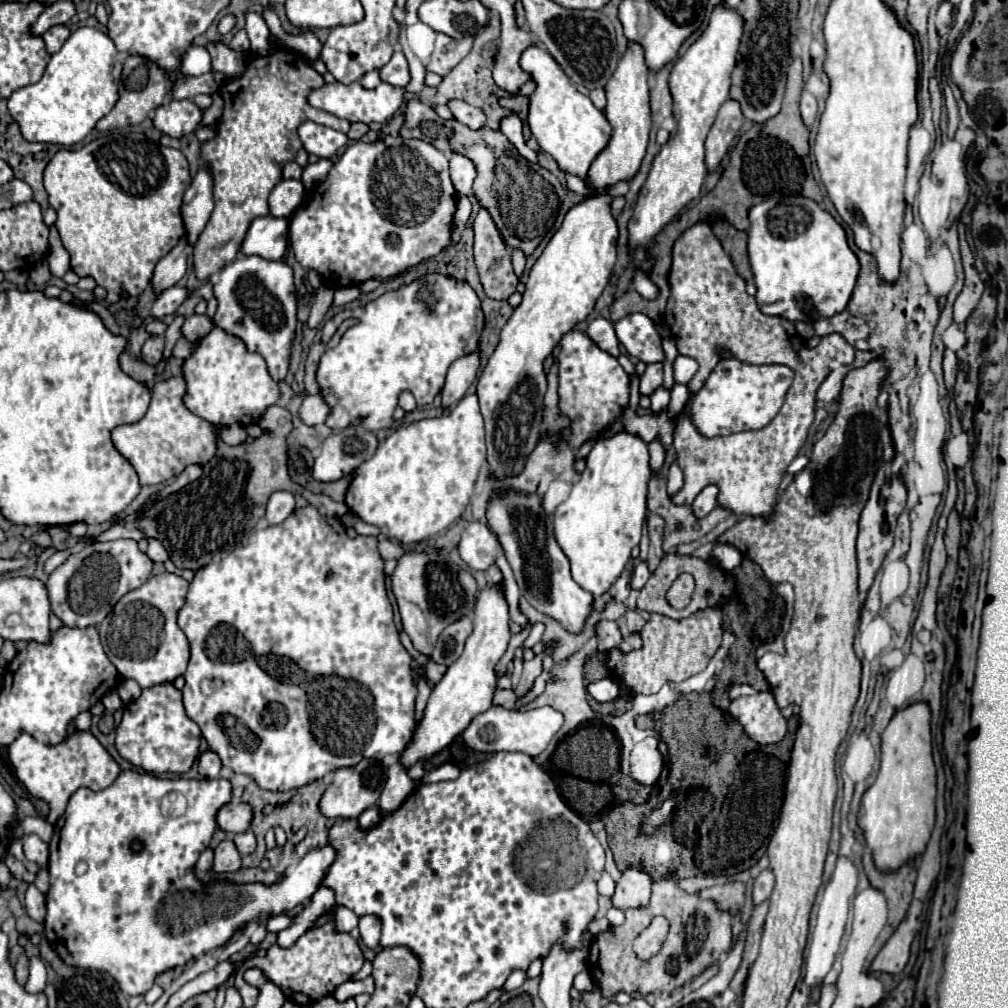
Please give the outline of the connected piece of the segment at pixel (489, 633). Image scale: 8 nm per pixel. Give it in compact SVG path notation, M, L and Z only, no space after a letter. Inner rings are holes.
M491 585L483 589L475 603L473 613L473 633L469 635L465 643L463 655L449 665L443 679L433 687L433 693L423 709L423 717L415 729L415 735L411 743L399 753L399 761L403 769L413 767L419 761L427 761L441 749L445 749L457 735L461 735L475 715L487 711L493 705L493 693L495 693L495 665L505 653L511 631L509 631L509 605L505 601L503 585Z

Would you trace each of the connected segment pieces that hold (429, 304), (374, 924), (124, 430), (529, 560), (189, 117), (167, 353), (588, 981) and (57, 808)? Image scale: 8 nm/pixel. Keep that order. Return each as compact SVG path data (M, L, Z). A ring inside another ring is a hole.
M429 273L423 275L421 279L381 295L375 301L369 301L365 307L359 309L343 309L337 313L333 319L325 321L323 325L323 335L321 341L327 343L341 321L347 317L357 317L359 323L355 327L349 327L345 335L341 337L339 345L335 349L327 349L321 355L321 361L317 365L317 383L321 389L321 395L325 403L329 405L329 415L327 415L327 425L335 431L341 431L345 427L363 427L367 431L379 431L387 429L393 425L393 411L397 407L397 399L403 391L413 393L415 401L419 407L431 403L435 395L443 389L445 375L449 365L473 353L479 345L481 331L485 327L485 319L481 313L481 301L477 293L469 287L465 281L457 281L453 277L441 275L441 273Z
M363 915L363 919L359 919L359 933L363 943L369 949L375 949L379 945L379 935L381 935L381 921L377 915Z
M171 377L167 381L157 381L153 387L153 397L149 411L137 423L117 425L111 431L115 449L133 465L139 475L141 485L157 485L167 479L177 477L187 465L205 465L217 451L217 425L193 415L183 405L183 395L187 393L187 383L183 377Z
M517 491L497 495L489 501L487 521L491 531L499 537L521 595L537 611L559 621L569 633L583 633L583 625L593 609L593 595L573 581L569 561L553 537L551 519L543 513L541 499L537 495L521 495Z
M169 101L155 111L153 125L169 137L183 137L195 131L201 123L201 109L193 101Z
M175 317L173 319L173 323L169 325L169 329L167 329L167 333L165 333L165 348L163 351L163 359L168 360L172 356L172 350L181 337L181 325L183 325L183 321L185 321L185 317Z
M583 971L583 973L579 973L579 975L573 979L573 987L575 987L577 991L585 993L585 991L593 991L593 989L595 989L595 983L593 983L591 975L589 975L587 971Z
M75 731L55 747L43 745L31 735L21 735L13 745L9 745L9 759L15 767L19 781L27 787L27 791L49 803L49 815L45 817L49 823L55 823L63 815L69 797L79 787L99 791L109 787L121 773L121 767L109 755L109 751L91 733L81 731Z

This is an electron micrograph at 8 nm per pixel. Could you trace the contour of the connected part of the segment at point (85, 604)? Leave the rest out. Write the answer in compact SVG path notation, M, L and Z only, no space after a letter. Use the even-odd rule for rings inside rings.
M117 539L107 543L93 543L83 551L71 555L61 567L57 567L47 581L51 611L67 627L99 625L111 607L129 591L141 587L151 575L153 561L139 551L137 541Z

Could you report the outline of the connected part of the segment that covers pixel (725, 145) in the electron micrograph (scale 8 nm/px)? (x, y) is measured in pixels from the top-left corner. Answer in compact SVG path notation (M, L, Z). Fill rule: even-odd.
M733 99L725 101L705 141L705 165L709 173L721 165L721 159L725 157L741 125L743 125L743 113L739 109L739 103Z

